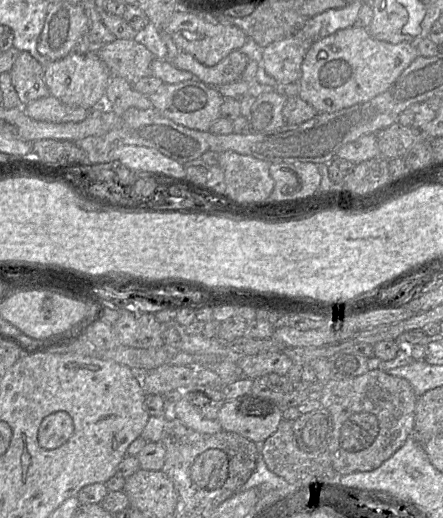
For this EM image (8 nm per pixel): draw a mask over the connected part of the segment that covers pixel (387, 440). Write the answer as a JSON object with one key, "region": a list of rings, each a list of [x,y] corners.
{"region":[[[371,369],[363,375],[350,379],[333,379],[324,384],[318,398],[323,408],[332,416],[332,432],[329,454],[338,475],[368,472],[380,467],[413,433],[415,407],[418,397],[410,383],[380,369]]]}

